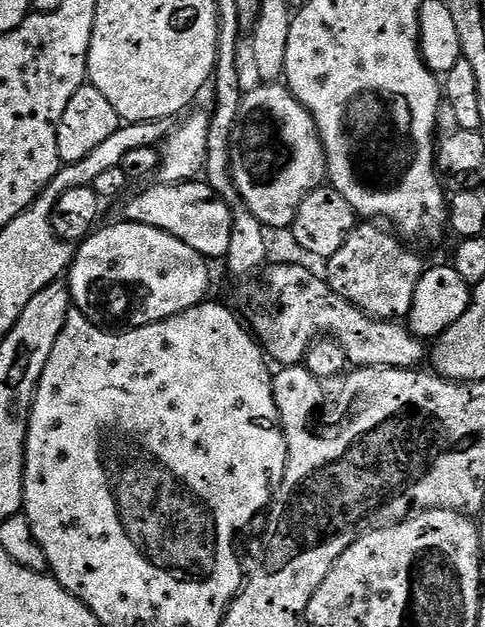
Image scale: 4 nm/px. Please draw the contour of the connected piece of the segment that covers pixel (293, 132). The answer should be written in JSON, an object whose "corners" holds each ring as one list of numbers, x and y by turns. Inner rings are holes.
{"corners":[[266,81,258,86,262,87,249,89,242,96,239,113,245,118,238,123,236,130,236,150,233,152,232,164,234,185,262,226,289,228,306,194,323,186,327,178,326,148,322,146,322,137,313,115,290,92,289,87,278,81]]}

